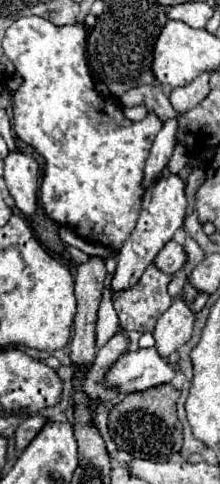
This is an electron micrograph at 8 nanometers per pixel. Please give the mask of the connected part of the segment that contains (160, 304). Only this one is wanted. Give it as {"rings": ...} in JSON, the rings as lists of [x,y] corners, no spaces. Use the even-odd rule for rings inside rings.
{"rings":[[[149,265],[137,285],[113,291],[113,305],[125,331],[153,331],[157,319],[169,309],[173,299],[167,293],[171,275],[163,273],[155,265]]]}

